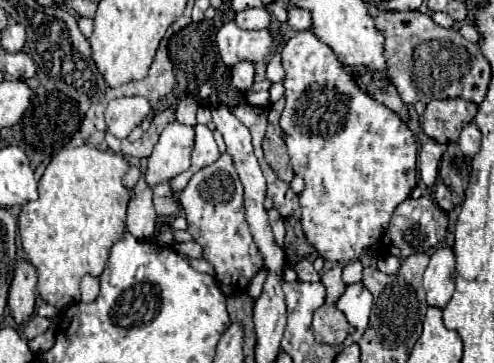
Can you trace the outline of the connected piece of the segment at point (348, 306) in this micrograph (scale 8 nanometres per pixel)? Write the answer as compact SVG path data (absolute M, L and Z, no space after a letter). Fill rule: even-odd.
M361 282L354 283L346 289L346 295L340 297L338 307L346 313L348 322L355 327L354 334L344 341L343 346L351 345L354 341L357 343L368 327L372 310L370 291ZM354 336L356 336L356 340L354 340Z

